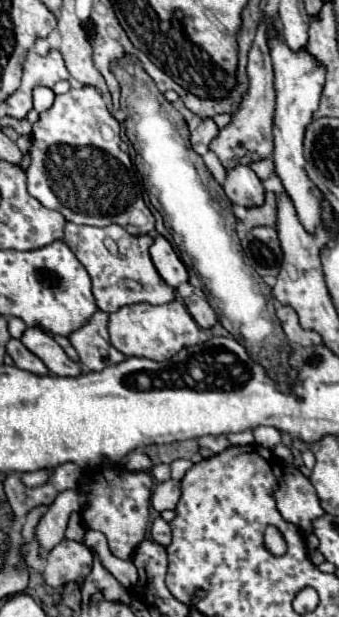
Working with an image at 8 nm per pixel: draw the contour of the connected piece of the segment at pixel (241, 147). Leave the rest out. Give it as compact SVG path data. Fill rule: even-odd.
M269 17L257 27L257 35L249 51L249 63L247 63L249 89L243 95L237 111L231 115L231 123L219 129L219 135L209 145L209 149L217 153L217 157L223 161L225 167L265 159L273 153L275 91L273 91L273 67L271 67L271 57L269 57L269 47L267 47L267 27L271 21L273 19Z

